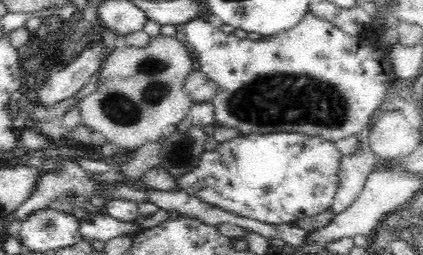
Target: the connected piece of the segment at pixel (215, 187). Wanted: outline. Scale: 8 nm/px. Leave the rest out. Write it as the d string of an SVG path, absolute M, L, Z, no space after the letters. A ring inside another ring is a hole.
M298 132L240 134L220 143L214 150L204 151L193 169L175 179L181 190L196 195L210 206L266 224L294 225L302 218L316 216L331 208L340 184L342 156L343 154L336 149L335 142L322 139L318 135Z

